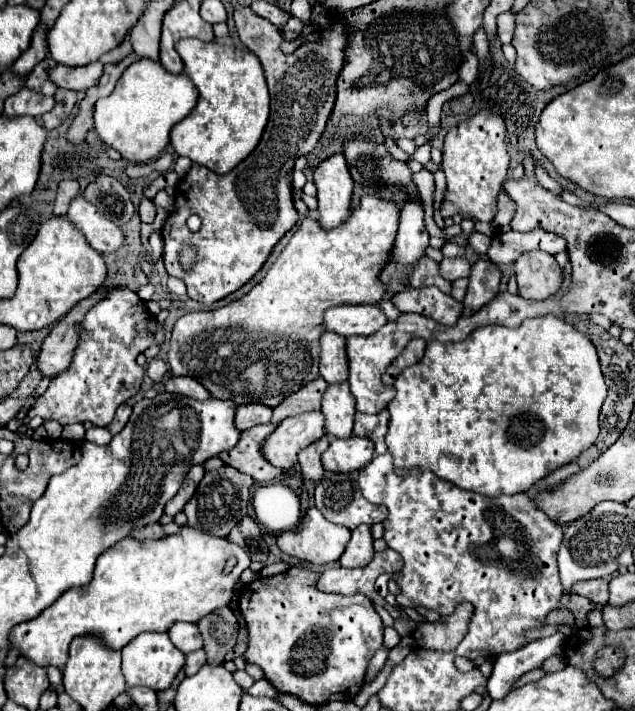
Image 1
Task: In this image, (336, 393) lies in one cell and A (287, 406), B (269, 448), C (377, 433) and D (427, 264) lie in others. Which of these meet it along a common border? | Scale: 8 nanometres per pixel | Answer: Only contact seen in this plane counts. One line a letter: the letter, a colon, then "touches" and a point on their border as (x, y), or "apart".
A: touches (321, 397)
B: touches (324, 421)
C: touches (353, 422)
D: apart

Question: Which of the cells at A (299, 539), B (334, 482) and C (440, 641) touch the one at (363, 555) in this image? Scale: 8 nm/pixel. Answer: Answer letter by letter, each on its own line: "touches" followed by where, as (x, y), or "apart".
A: touches (345, 547)
B: touches (361, 524)
C: apart

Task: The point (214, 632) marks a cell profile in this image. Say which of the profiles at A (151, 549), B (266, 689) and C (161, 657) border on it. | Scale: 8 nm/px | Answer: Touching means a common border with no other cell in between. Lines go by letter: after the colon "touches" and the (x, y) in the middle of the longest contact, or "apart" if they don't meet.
A: touches (210, 612)
B: apart
C: apart

